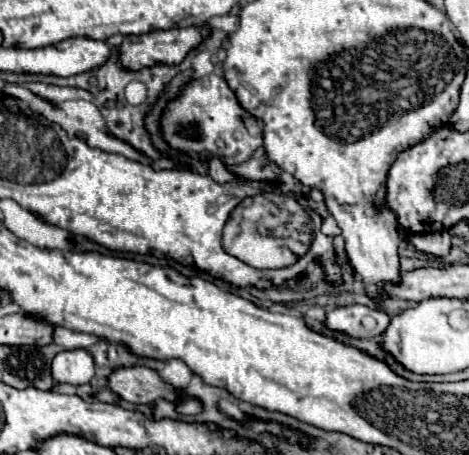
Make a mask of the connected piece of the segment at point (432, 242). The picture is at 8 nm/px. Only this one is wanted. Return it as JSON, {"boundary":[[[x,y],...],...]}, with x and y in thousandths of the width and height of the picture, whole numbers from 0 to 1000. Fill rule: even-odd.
{"boundary":[[[953,505],[932,514],[881,514],[881,519],[868,519],[868,532],[876,532],[889,549],[936,567],[953,563],[962,549],[962,514]]]}

